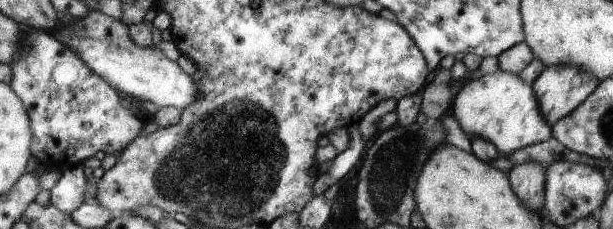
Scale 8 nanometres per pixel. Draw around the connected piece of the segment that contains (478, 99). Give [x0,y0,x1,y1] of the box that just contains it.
[449,70,552,155]

